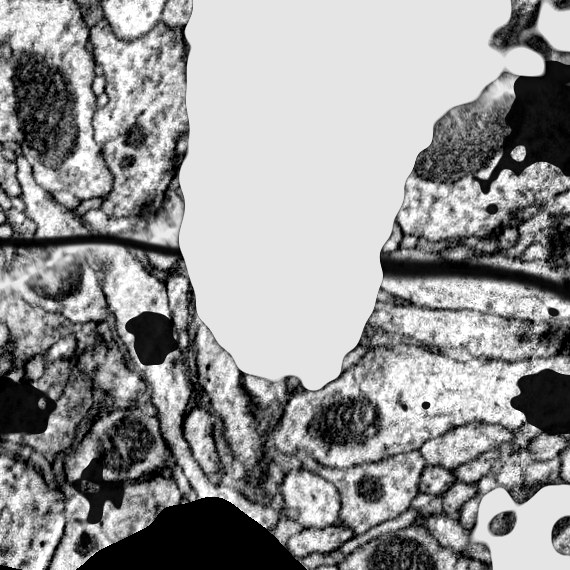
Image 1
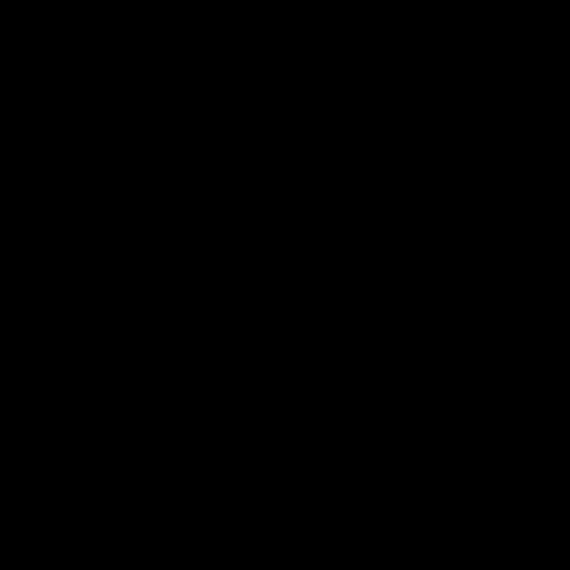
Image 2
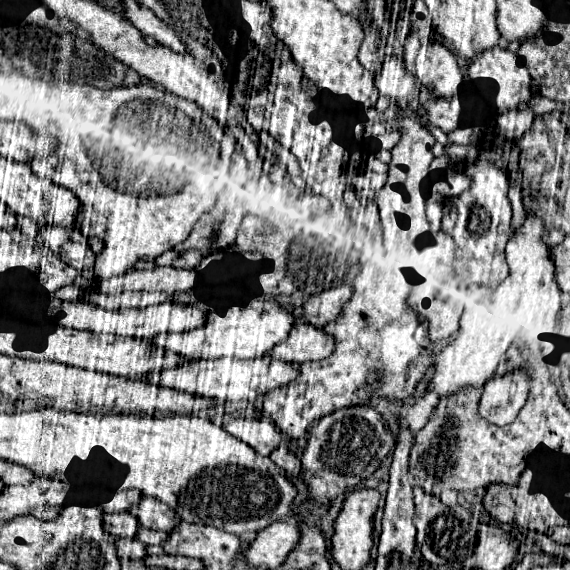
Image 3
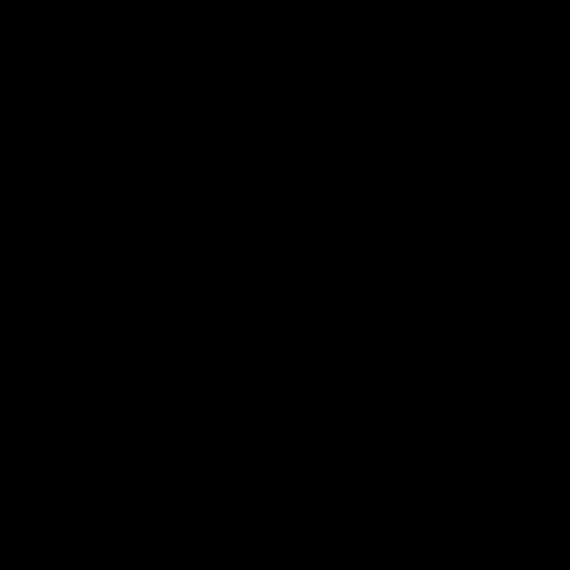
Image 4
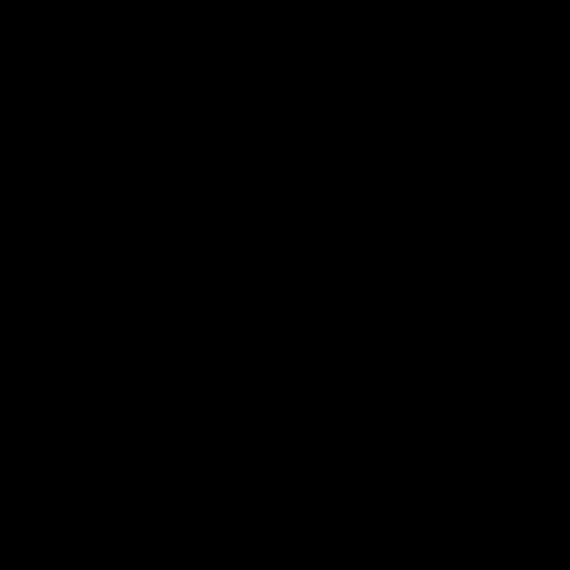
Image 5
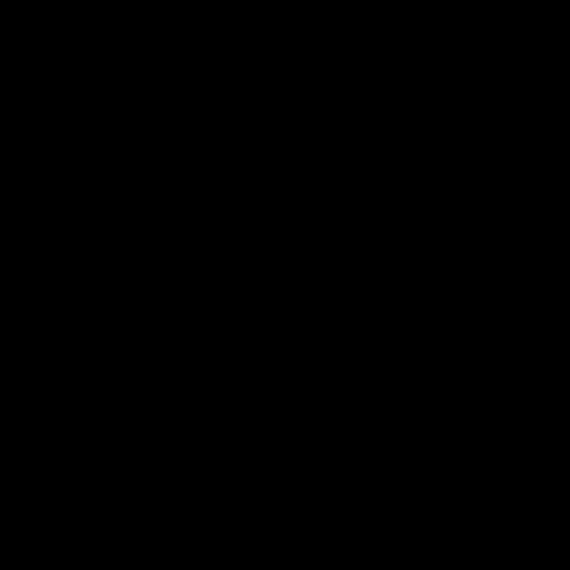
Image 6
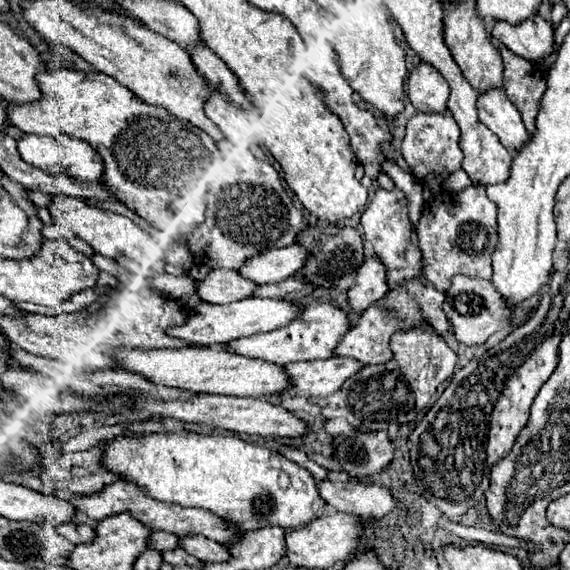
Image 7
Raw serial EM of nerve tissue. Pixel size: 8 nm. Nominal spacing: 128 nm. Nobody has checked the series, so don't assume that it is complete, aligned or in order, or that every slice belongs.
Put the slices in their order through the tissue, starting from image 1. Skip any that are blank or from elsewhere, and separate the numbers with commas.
1, 3, 7

